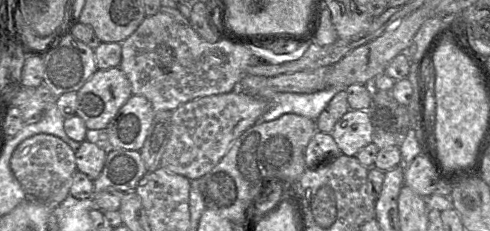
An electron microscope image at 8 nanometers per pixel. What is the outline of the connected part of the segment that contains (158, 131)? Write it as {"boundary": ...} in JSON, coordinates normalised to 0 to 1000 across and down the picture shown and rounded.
{"boundary":[[[353,476],[314,489],[314,511],[298,606],[284,649],[300,745],[316,740],[349,584],[349,506]]]}

